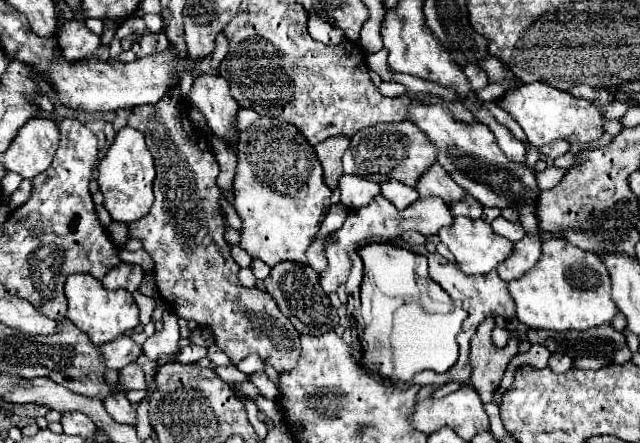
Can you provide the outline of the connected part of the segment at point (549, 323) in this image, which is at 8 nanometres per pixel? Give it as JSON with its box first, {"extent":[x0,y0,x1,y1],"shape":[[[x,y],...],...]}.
{"extent":[509,238,619,330],"shape":[[[551,238],[543,242],[543,254],[523,278],[509,282],[519,322],[529,328],[543,330],[589,330],[593,326],[609,324],[619,312],[611,300],[611,278],[605,270],[603,260],[597,254],[585,252],[561,238]]]}

